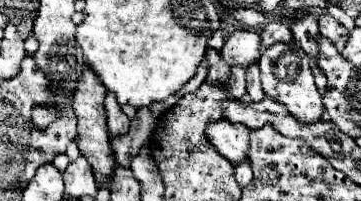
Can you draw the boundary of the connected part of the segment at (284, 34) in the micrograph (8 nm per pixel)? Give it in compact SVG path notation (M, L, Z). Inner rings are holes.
M281 22L265 24L265 28L261 32L261 46L269 48L271 44L277 44L277 42L293 42L293 36L291 36L289 28Z

